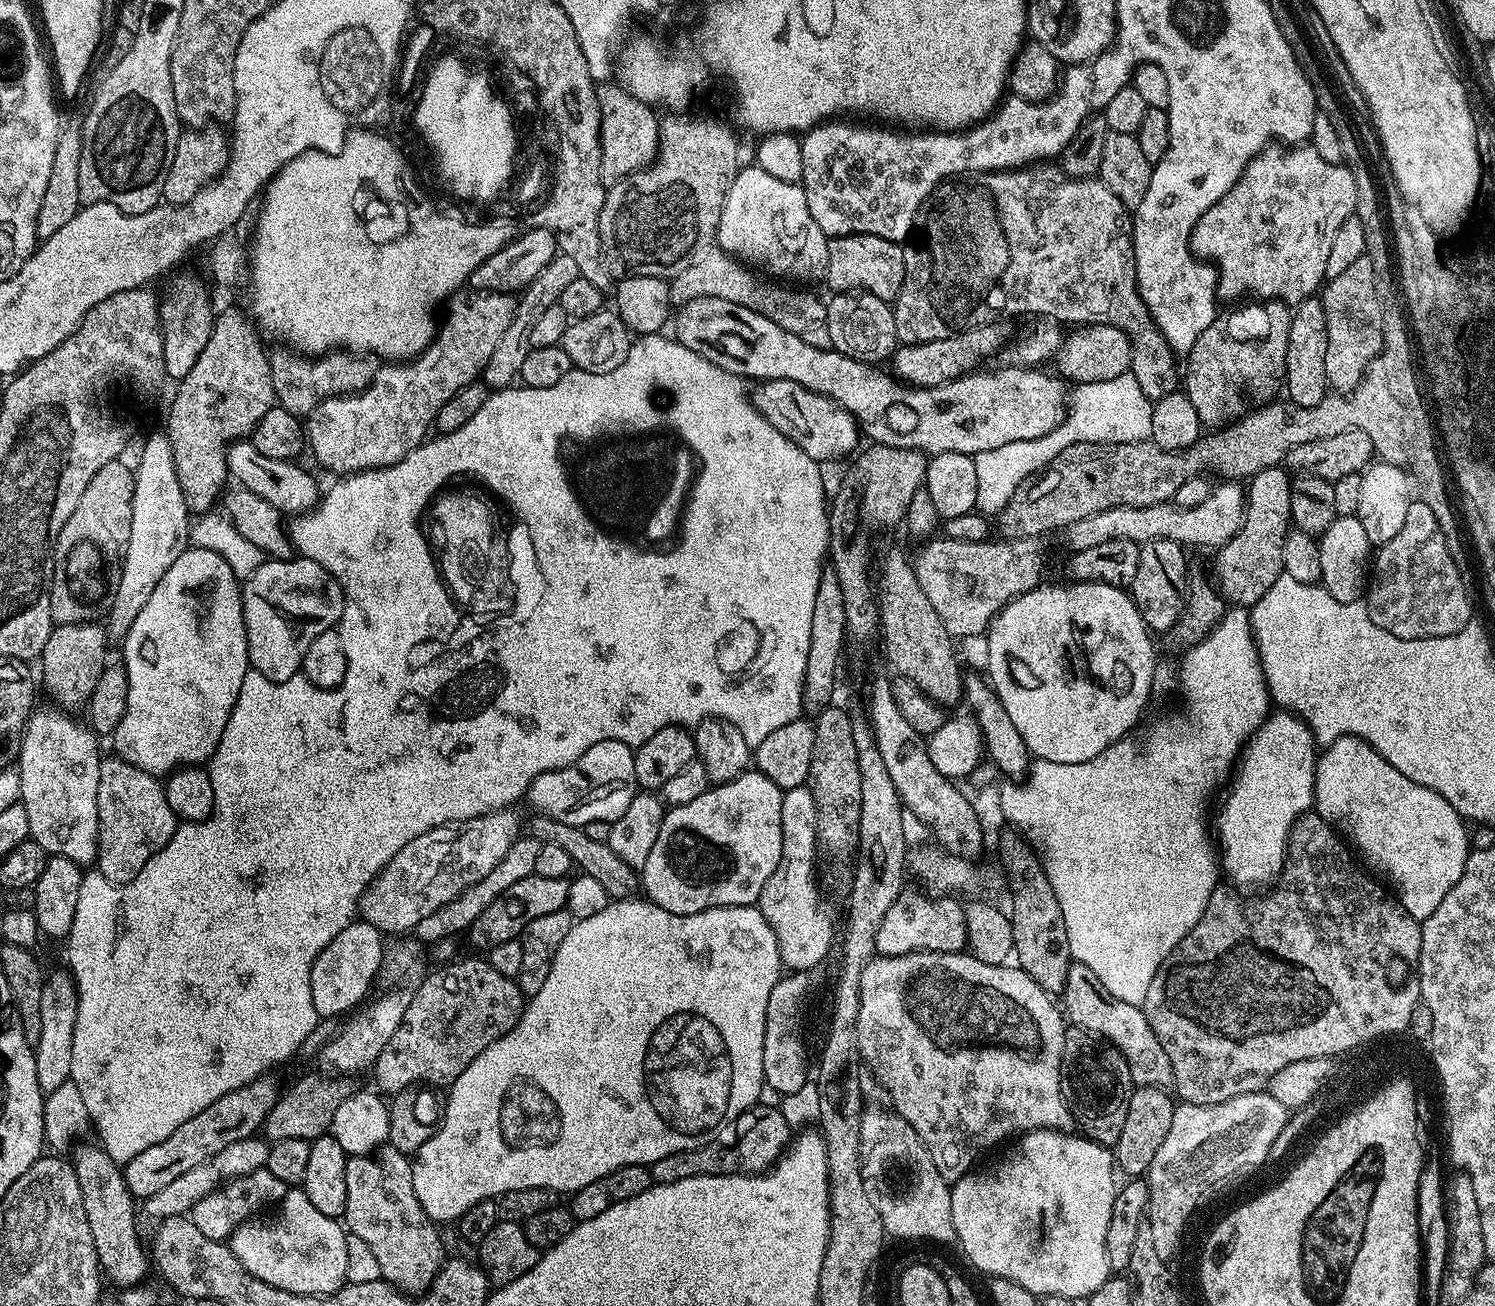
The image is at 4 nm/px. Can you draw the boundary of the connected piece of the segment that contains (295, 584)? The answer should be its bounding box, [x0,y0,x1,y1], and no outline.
[242,558,344,682]

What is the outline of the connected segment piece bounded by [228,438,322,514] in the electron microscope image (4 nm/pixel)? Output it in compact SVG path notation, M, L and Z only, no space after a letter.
M251 439L233 440L228 445L228 475L239 487L258 494L258 498L266 498L270 506L274 506L281 514L303 514L316 507L320 503L322 488L316 485L316 480L304 468L299 468L299 463L290 460L279 460L278 458L266 458L254 450Z

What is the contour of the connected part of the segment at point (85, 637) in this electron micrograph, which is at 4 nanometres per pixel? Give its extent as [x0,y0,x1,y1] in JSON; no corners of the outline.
[38,622,110,710]

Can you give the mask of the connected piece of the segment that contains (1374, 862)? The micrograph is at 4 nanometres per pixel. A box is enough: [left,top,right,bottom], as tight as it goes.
[1314,736,1470,922]

